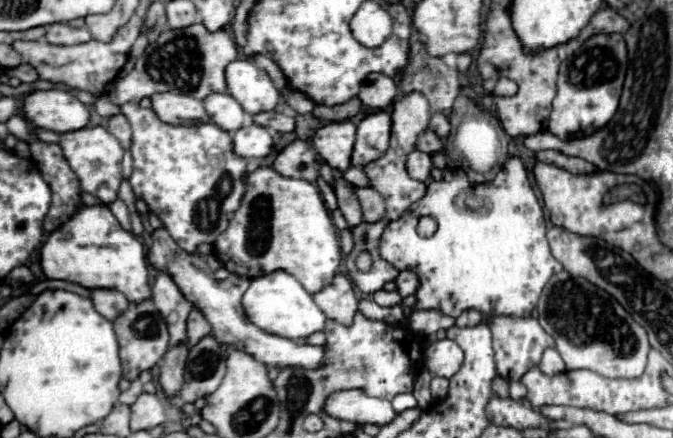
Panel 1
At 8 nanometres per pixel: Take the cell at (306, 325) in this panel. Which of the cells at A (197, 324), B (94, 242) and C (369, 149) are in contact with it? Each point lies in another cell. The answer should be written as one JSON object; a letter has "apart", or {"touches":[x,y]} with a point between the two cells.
{"A":"apart","B":"apart","C":"apart"}

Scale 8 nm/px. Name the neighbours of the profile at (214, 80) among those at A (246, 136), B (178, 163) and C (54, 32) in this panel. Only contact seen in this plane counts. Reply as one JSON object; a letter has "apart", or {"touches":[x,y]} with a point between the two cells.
{"A":"apart","B":{"touches":[129,102]},"C":"apart"}

